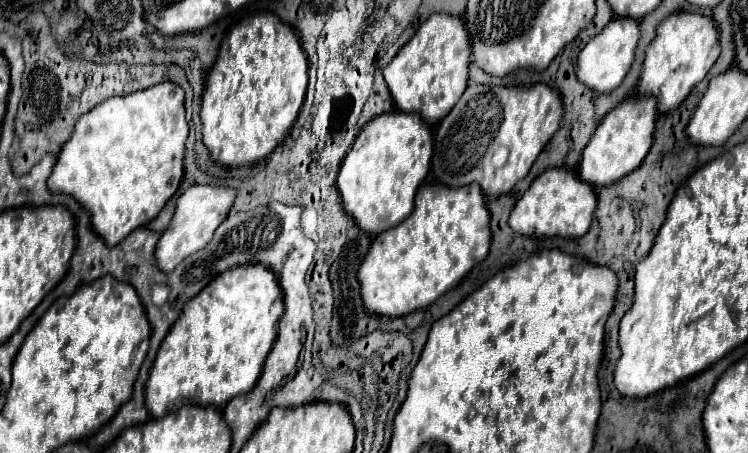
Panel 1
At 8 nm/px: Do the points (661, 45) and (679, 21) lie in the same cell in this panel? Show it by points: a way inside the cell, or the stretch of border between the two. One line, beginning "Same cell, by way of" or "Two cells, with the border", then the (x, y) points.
Same cell, by way of (676, 34)

